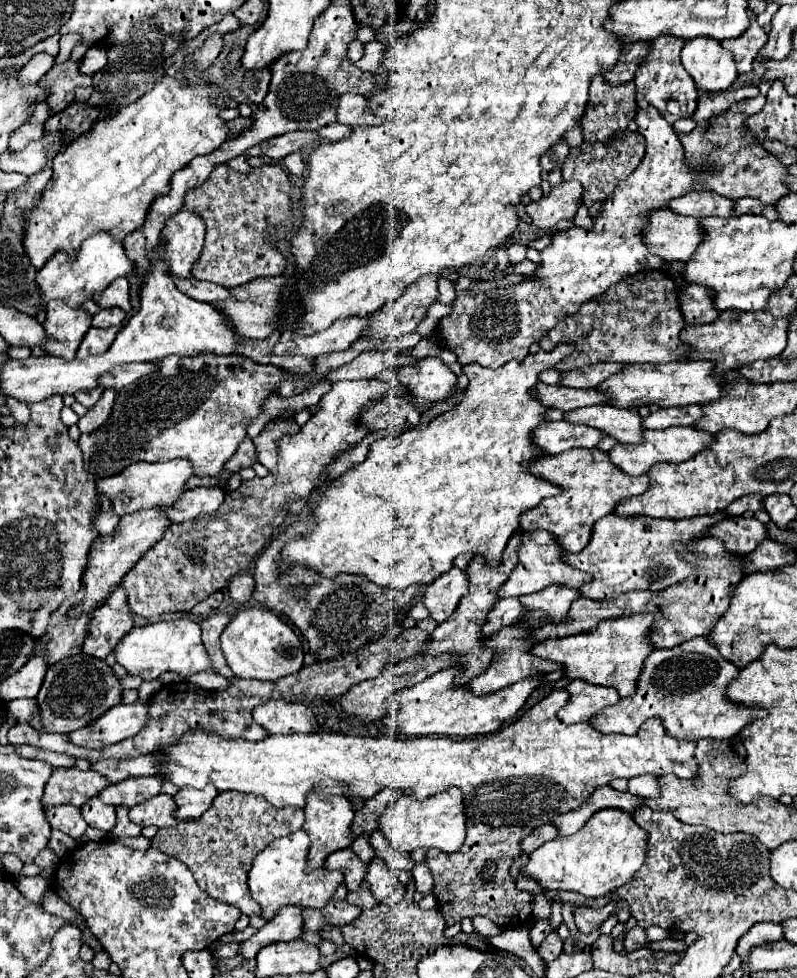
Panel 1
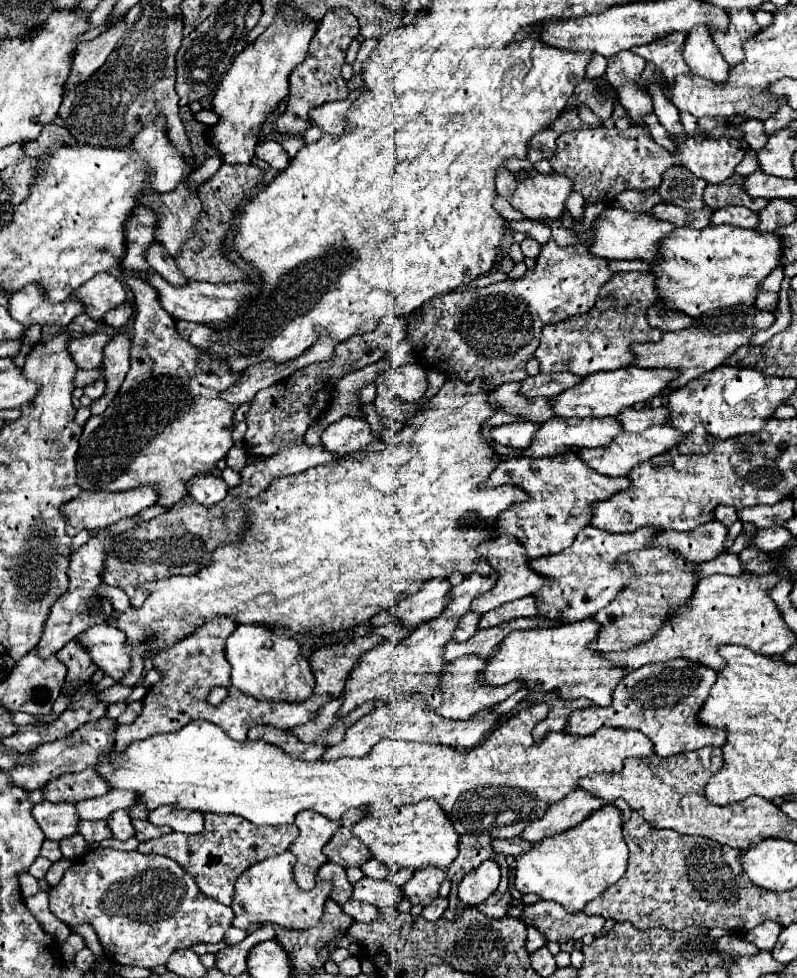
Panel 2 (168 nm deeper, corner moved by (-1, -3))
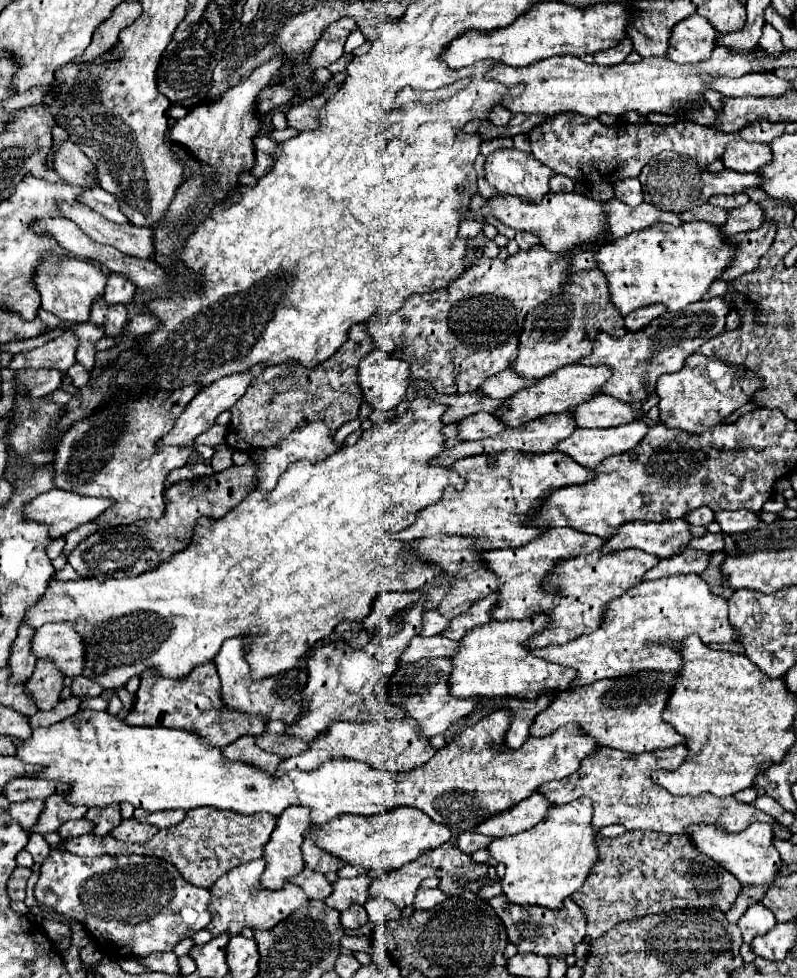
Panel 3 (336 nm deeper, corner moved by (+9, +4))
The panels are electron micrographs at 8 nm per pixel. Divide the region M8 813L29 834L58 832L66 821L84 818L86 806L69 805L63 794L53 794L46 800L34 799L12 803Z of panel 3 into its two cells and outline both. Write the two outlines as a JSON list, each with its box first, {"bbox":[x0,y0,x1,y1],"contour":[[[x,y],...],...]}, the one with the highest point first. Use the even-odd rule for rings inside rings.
[{"bbox":[28,793,86,836],"contour":[[[62,793],[50,795],[44,800],[44,810],[28,833],[39,833],[43,836],[46,833],[58,832],[59,827],[66,821],[84,818],[86,810],[86,806],[69,805]]]},{"bbox":[7,800,44,832],"contour":[[[44,800],[21,801],[20,803],[12,803],[9,806],[7,810],[12,820],[19,823],[20,827],[28,832],[32,826],[35,826],[40,813],[44,810]]]}]

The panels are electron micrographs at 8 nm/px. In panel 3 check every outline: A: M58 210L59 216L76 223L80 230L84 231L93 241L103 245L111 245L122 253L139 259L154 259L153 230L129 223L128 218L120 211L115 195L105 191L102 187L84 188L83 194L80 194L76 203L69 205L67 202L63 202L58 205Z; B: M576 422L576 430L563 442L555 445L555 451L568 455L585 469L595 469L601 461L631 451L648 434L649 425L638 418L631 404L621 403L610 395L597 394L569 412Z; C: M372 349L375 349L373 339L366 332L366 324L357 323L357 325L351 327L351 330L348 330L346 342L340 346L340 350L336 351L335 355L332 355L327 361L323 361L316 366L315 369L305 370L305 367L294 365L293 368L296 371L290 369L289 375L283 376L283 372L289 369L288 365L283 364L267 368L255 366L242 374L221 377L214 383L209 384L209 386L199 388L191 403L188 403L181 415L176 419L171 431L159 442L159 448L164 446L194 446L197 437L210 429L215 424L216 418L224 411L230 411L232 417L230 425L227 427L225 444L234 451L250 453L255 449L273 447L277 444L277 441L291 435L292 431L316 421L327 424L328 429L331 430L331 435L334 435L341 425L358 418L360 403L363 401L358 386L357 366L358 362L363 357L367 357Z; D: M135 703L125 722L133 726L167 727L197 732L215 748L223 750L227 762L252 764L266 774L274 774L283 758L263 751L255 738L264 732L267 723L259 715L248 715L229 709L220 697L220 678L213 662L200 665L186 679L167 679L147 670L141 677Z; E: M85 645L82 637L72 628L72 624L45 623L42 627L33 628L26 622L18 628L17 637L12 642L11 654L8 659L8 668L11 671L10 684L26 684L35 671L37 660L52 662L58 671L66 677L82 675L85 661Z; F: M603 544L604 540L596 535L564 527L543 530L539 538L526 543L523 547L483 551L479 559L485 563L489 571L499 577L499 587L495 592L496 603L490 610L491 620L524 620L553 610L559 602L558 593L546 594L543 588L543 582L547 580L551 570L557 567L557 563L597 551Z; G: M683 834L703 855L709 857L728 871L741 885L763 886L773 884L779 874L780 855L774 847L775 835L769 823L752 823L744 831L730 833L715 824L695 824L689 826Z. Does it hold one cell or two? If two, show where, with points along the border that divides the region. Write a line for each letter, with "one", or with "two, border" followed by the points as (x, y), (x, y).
A: two, border (78, 201), (86, 204), (113, 222), (128, 222)
B: two, border (638, 419), (635, 418), (629, 422), (609, 427), (577, 428)
C: two, border (263, 368), (249, 383), (245, 391), (229, 407), (229, 410)
D: two, border (255, 737), (253, 735), (241, 735), (228, 743), (223, 749)
E: two, border (34, 628), (30, 637), (30, 651), (37, 659)
F: one
G: one

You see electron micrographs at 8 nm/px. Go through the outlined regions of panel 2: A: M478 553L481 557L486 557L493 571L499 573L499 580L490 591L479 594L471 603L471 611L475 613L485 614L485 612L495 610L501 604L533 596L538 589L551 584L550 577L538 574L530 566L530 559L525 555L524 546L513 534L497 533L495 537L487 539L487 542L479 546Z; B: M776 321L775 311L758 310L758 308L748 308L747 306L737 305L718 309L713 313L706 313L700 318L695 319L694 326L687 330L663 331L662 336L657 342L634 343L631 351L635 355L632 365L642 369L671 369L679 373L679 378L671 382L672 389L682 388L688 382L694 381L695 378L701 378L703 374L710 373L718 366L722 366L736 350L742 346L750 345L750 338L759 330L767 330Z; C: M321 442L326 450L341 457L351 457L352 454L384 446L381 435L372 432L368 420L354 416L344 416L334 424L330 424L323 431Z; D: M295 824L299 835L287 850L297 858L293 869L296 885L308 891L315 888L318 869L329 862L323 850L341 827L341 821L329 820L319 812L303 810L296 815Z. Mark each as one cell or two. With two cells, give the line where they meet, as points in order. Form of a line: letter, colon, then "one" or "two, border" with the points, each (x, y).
A: one
B: one
C: one
D: one

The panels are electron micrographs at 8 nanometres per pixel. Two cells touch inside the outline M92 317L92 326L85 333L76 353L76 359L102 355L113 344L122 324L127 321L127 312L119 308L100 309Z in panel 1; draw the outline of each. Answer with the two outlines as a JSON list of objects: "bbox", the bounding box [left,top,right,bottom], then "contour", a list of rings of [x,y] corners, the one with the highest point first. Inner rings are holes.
[{"bbox":[92,308,127,329],"contour":[[[119,308],[100,309],[92,317],[92,327],[104,329],[111,326],[122,326],[127,321],[127,312]]]},{"bbox":[76,326,122,359],"contour":[[[122,326],[104,329],[92,327],[85,333],[76,353],[76,359],[86,359],[92,355],[102,355],[113,344]]]}]

